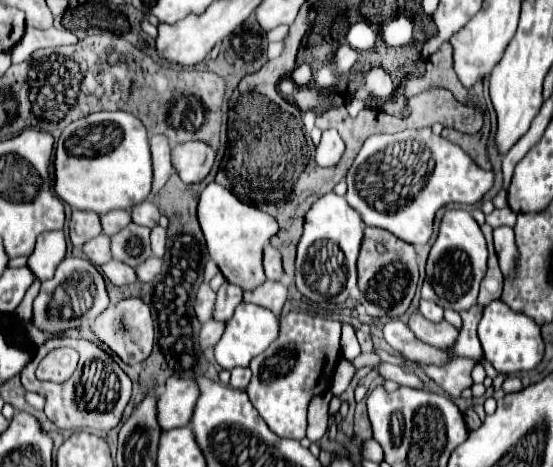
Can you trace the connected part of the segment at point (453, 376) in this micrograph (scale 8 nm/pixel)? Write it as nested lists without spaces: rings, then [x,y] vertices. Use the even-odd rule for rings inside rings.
[[[454,359],[446,367],[426,367],[426,373],[450,395],[460,397],[464,389],[472,387],[470,371],[476,363],[472,359]]]

